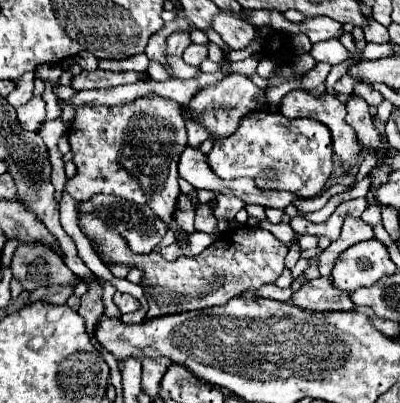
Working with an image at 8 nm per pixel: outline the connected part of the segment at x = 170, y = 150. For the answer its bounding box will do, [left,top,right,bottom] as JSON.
[63,94,187,230]

